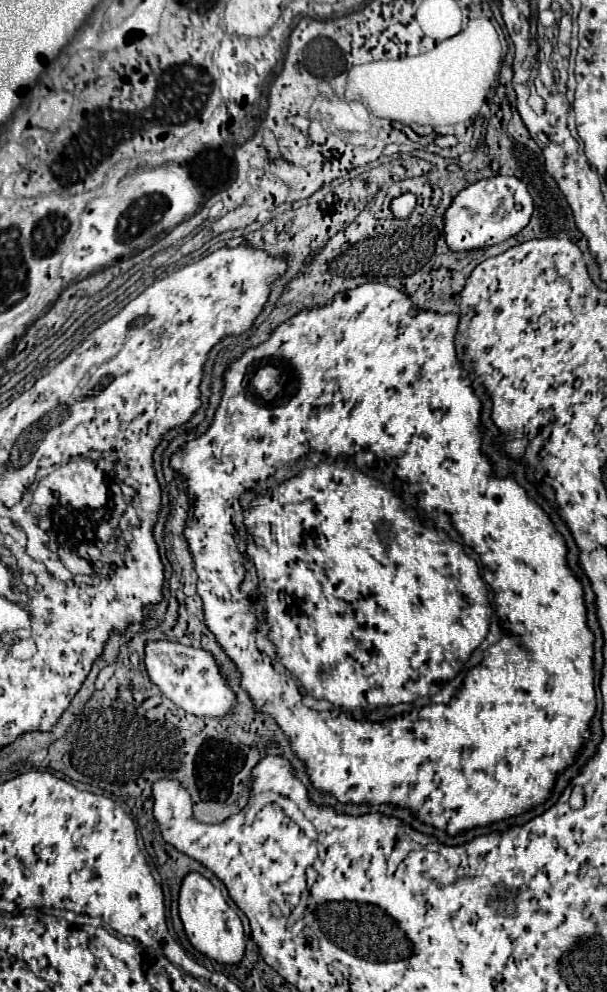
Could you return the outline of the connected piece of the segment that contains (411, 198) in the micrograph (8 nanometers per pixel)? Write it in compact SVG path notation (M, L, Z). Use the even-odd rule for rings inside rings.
M405 193L405 195L397 197L397 199L391 203L391 209L393 209L393 215L399 217L399 219L409 217L409 213L415 209L415 195L413 195L413 193Z

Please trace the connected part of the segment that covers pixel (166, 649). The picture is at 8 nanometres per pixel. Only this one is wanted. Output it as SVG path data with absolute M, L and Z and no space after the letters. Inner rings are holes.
M147 641L145 667L151 681L163 691L163 695L187 713L193 713L197 717L223 717L235 705L233 691L223 683L223 677L211 653L203 649L187 647L173 641Z

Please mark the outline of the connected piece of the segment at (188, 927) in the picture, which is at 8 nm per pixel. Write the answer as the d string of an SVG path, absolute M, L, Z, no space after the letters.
M189 873L181 885L179 893L179 915L187 933L187 939L191 945L207 955L209 959L215 959L217 963L239 963L245 953L245 941L243 941L243 925L237 913L231 913L231 907L223 899L221 891L203 875Z

